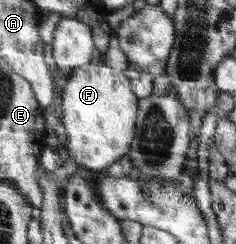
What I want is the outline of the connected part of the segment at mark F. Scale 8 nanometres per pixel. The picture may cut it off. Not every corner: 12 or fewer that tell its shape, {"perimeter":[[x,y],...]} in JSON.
{"perimeter":[[125,71],[70,72],[59,112],[76,162],[130,153],[139,106]]}

